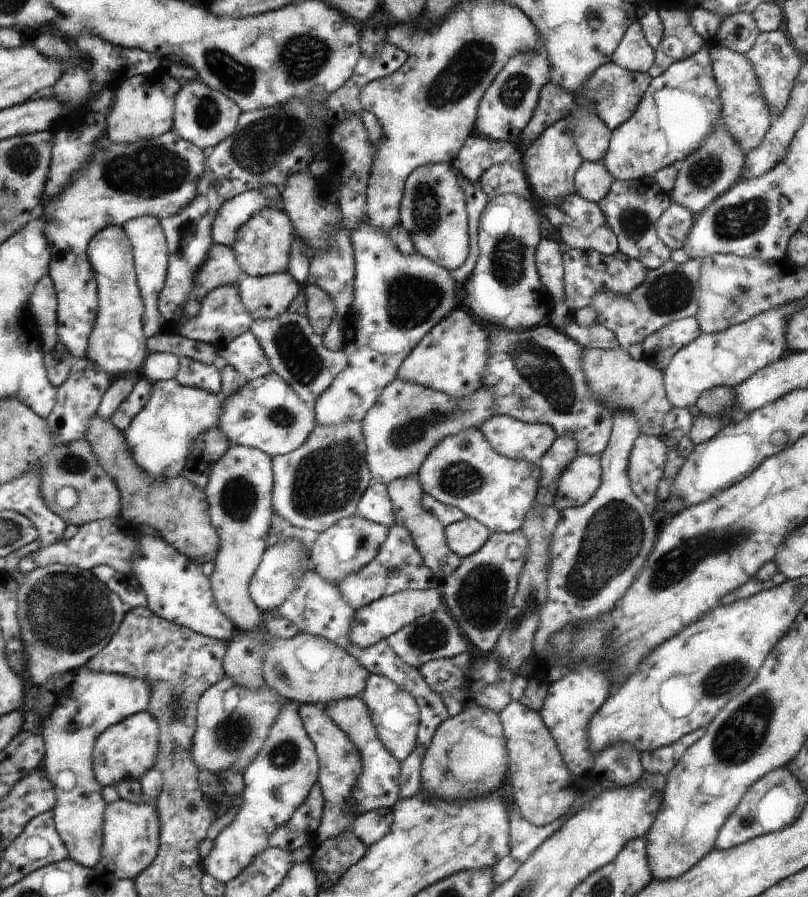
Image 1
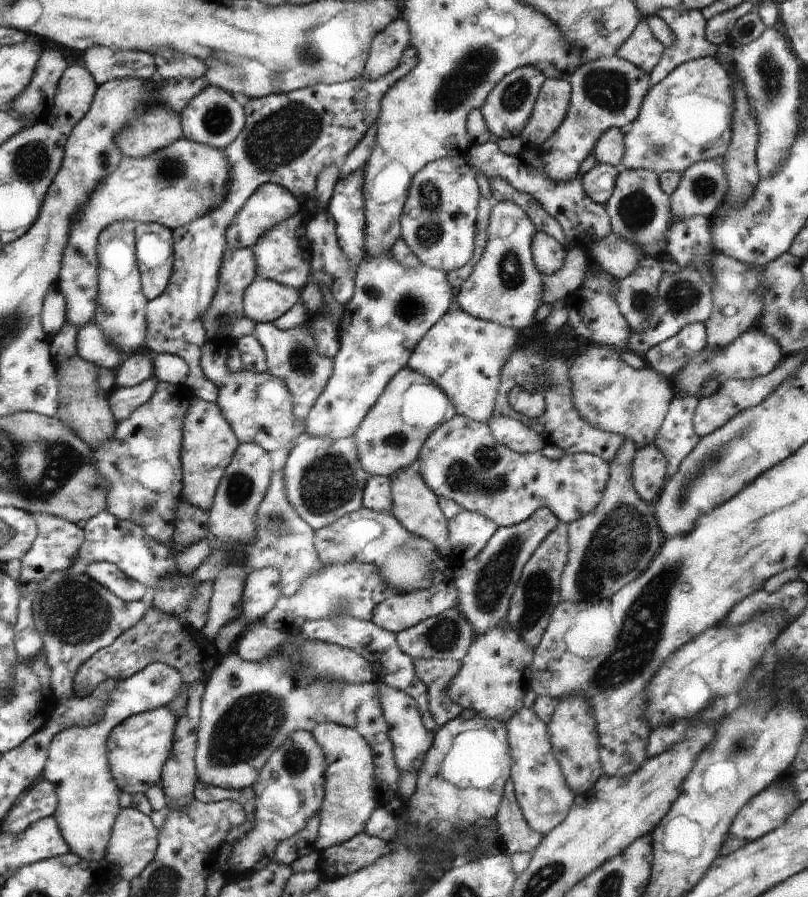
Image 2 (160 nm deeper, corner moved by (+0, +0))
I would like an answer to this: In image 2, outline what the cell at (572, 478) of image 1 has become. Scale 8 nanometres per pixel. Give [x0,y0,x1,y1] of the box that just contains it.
[416,415,610,527]

